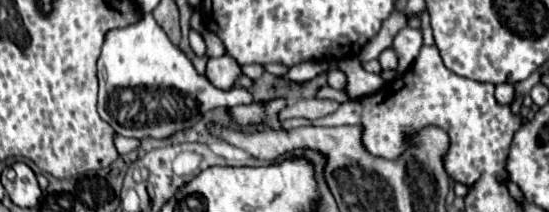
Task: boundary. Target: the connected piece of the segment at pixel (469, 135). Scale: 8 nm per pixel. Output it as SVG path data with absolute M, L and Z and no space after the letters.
M423 46L417 60L413 62L413 68L407 70L403 76L387 82L379 92L371 94L371 96L363 96L357 100L349 100L345 104L341 104L333 114L319 118L319 120L305 120L305 118L293 118L293 120L285 120L285 122L277 122L277 114L279 110L285 106L283 100L273 100L269 104L249 104L242 105L242 108L231 108L229 110L230 122L233 124L259 124L259 120L267 120L267 124L271 128L299 128L299 126L343 126L343 124L359 124L363 126L363 144L365 148L373 154L373 156L381 156L381 158L389 158L395 160L401 150L405 150L405 134L409 132L417 132L423 126L439 126L449 134L449 150L445 152L445 172L449 174L449 178L471 186L475 180L485 178L485 176L495 176L495 178L505 178L505 160L509 154L509 144L513 140L513 134L519 130L521 126L521 118L515 116L509 106L501 106L497 104L495 96L495 86L493 84L485 84L485 82L475 82L463 76L453 74L449 68L445 68L439 50L435 46Z

